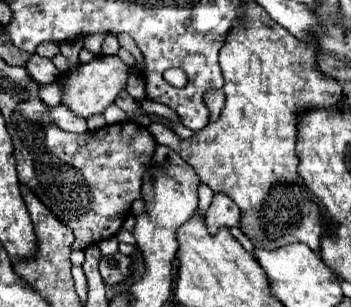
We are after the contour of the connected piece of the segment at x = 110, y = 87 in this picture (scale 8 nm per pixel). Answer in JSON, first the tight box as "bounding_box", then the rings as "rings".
{"bounding_box":[60,56,128,120],"rings":[[[98,56],[88,64],[82,64],[76,70],[64,72],[60,76],[60,88],[62,88],[62,104],[70,108],[78,118],[88,120],[94,114],[102,114],[114,100],[116,96],[126,88],[128,80],[128,66],[118,58],[118,56]]]}

